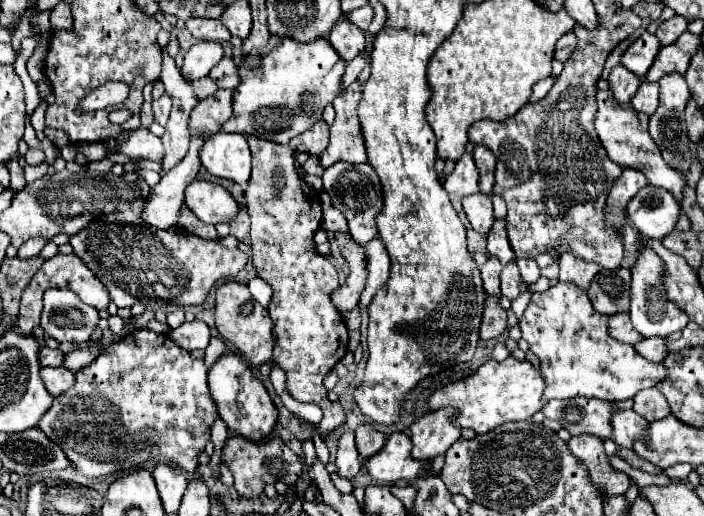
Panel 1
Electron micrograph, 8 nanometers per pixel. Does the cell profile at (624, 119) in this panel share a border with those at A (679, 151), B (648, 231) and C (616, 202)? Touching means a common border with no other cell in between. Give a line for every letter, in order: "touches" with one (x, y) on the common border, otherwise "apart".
A: touches (660, 150)
B: touches (667, 191)
C: touches (639, 171)

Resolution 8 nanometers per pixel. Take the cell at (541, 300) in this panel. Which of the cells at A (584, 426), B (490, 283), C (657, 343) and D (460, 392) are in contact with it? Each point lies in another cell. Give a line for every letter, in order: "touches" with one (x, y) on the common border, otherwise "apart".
A: touches (589, 397)
B: apart
C: touches (645, 357)
D: touches (544, 386)

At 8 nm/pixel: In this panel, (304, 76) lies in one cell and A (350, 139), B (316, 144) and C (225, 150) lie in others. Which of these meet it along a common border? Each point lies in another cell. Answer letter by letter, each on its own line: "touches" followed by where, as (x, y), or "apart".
A: touches (338, 95)
B: touches (313, 124)
C: touches (233, 132)

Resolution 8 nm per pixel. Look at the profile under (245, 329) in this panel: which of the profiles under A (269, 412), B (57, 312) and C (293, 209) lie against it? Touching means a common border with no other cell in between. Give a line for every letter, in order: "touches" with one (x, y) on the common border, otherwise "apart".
A: touches (242, 357)
B: apart
C: touches (272, 332)

